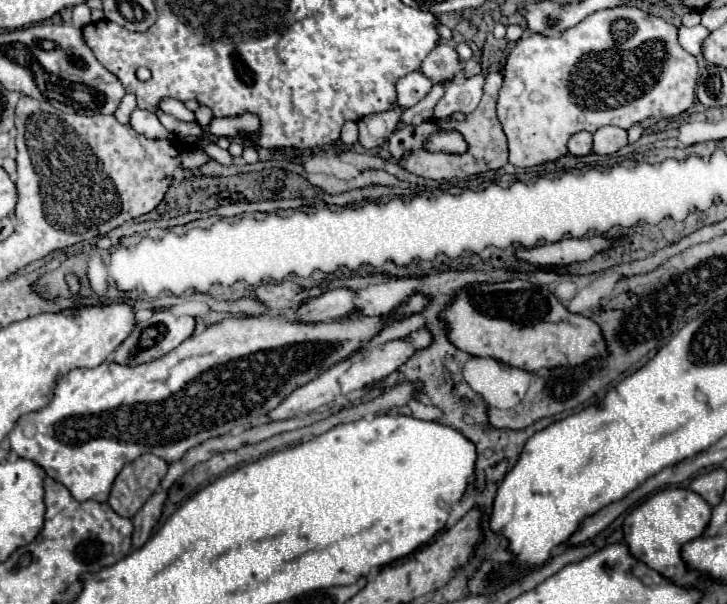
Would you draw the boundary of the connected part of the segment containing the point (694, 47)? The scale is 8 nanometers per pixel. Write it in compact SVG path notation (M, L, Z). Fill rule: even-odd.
M678 26L678 42L684 50L688 50L690 54L698 56L700 54L700 44L702 40L710 34L708 28L704 26L694 26L694 28L686 28L686 26Z

